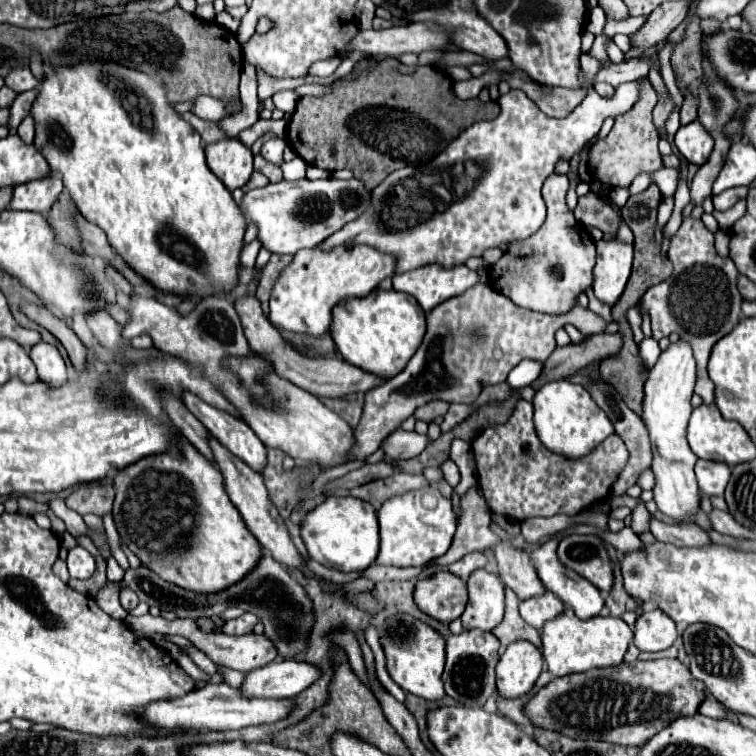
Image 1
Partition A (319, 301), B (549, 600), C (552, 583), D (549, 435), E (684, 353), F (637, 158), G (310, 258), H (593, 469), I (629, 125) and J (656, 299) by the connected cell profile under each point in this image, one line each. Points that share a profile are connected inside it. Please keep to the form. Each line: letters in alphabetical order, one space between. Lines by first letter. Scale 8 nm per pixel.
A G
B
C
D
E
F I
H
J

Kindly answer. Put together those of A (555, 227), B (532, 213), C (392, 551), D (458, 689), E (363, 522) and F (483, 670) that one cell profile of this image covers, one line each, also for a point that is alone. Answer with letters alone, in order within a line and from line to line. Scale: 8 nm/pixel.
A
B
C
D F
E

